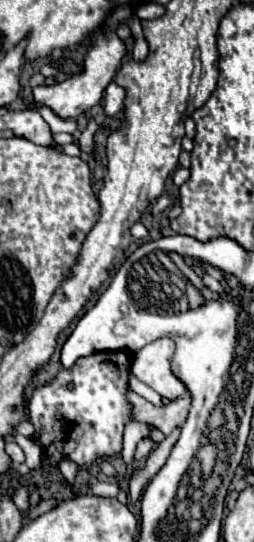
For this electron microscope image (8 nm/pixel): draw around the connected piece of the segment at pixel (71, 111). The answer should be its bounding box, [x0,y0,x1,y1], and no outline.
[28,33,126,119]

